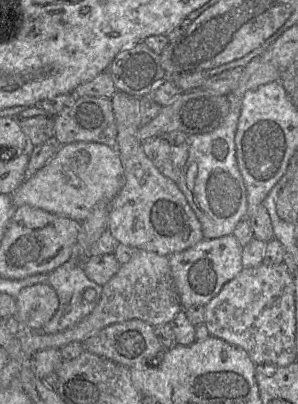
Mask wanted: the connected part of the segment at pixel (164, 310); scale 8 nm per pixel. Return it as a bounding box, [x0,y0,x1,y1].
[18,250,184,356]

